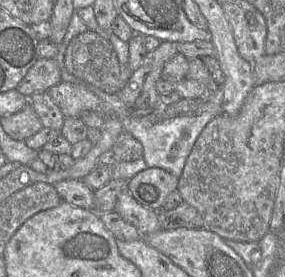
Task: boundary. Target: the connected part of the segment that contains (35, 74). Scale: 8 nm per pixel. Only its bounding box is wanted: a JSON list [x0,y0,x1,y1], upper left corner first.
[16,58,61,99]

